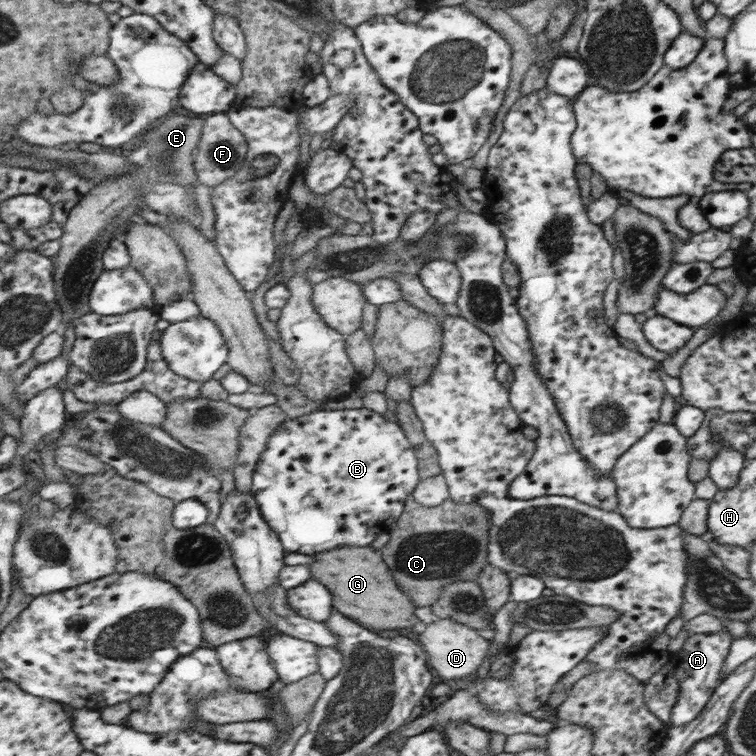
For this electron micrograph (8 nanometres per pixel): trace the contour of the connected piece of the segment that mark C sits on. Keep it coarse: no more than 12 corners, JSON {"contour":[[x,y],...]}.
{"contour":[[412,493],[381,550],[414,605],[488,564],[489,510]]}

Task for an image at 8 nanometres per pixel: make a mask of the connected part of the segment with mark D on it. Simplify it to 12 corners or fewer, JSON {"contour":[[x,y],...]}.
{"contour":[[450,619],[423,625],[418,640],[444,680],[476,677],[489,637]]}

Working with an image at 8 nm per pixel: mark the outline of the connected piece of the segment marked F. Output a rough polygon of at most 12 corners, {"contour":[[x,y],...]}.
{"contour":[[228,112],[207,116],[195,161],[216,188],[248,164],[248,137]]}

